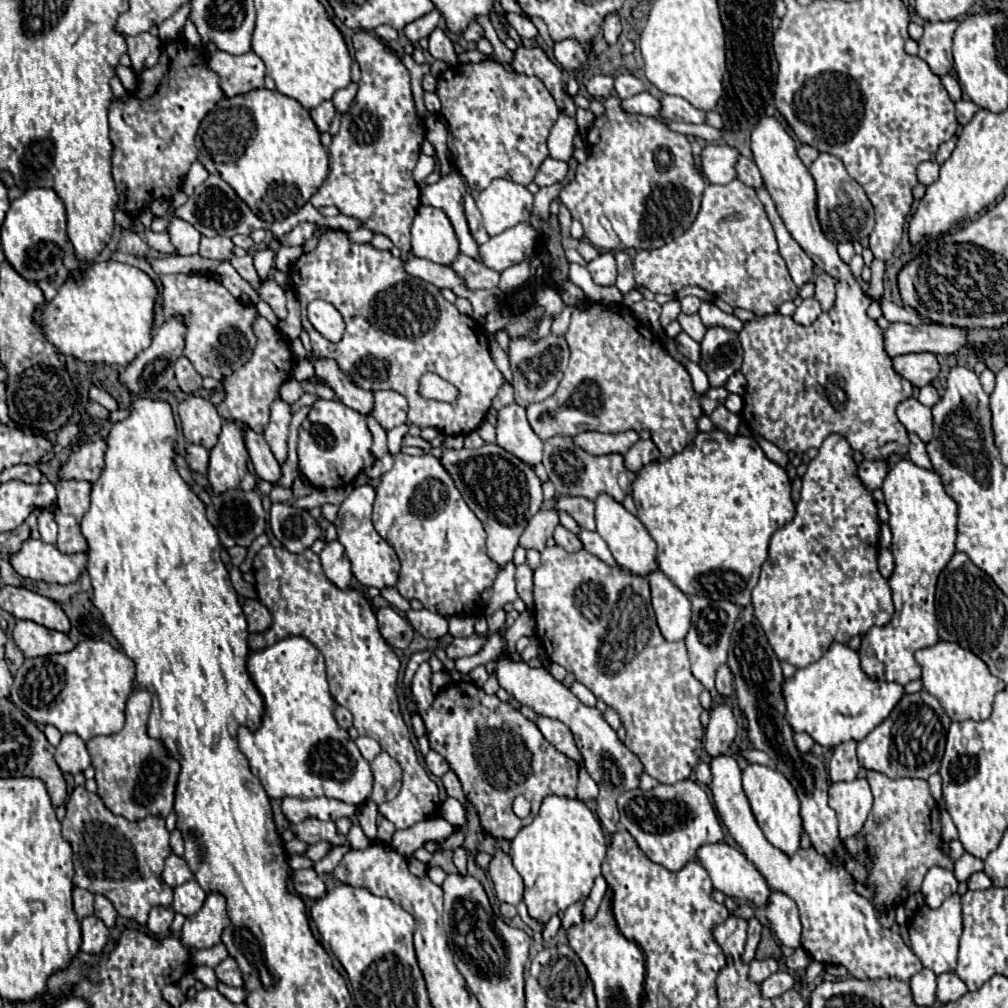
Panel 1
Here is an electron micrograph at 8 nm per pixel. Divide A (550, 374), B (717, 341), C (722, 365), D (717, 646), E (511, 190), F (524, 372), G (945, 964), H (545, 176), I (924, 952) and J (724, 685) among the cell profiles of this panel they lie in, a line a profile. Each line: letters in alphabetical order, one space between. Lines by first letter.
A F
B C
D
E
G I
H
J

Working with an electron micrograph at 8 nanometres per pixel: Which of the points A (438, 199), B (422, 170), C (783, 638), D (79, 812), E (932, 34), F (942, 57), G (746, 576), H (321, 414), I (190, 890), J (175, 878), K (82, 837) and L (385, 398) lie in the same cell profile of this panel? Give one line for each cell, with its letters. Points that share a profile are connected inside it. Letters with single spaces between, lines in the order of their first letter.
A
B
C
D K
E F
G
H
I
J
L

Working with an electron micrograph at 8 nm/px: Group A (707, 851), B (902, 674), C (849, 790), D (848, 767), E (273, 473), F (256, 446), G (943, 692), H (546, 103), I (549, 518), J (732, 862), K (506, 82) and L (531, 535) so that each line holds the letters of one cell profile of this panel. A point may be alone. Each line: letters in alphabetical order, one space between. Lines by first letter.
A J
B
C
D
E F
G
H K
I L

